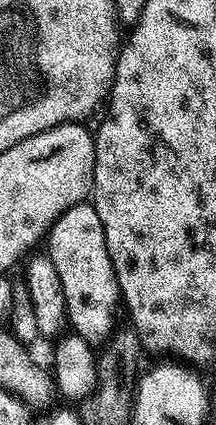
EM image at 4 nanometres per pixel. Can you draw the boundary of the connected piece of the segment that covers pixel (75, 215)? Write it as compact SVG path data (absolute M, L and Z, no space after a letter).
M92 202L75 205L54 221L48 243L48 257L55 265L55 273L59 273L59 281L63 281L68 326L92 345L104 344L115 330L113 318L117 315L117 305L119 309L119 292L113 262L107 253L103 221L99 221Z

